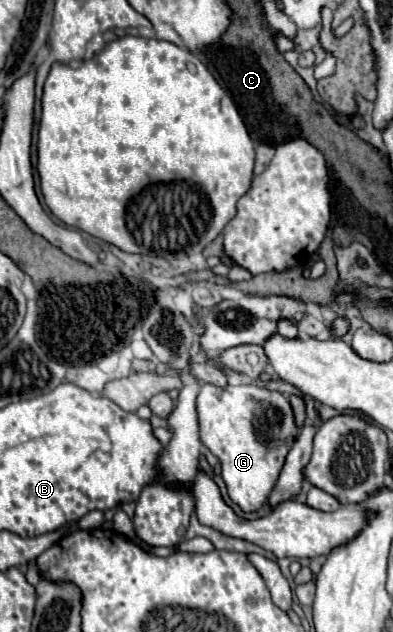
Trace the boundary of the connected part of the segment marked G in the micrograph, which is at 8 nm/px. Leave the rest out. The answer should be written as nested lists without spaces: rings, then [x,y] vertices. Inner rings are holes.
[[[203,384],[197,396],[197,416],[201,442],[221,460],[221,476],[231,500],[245,512],[259,510],[269,498],[297,436],[289,400],[255,384],[225,388]]]

